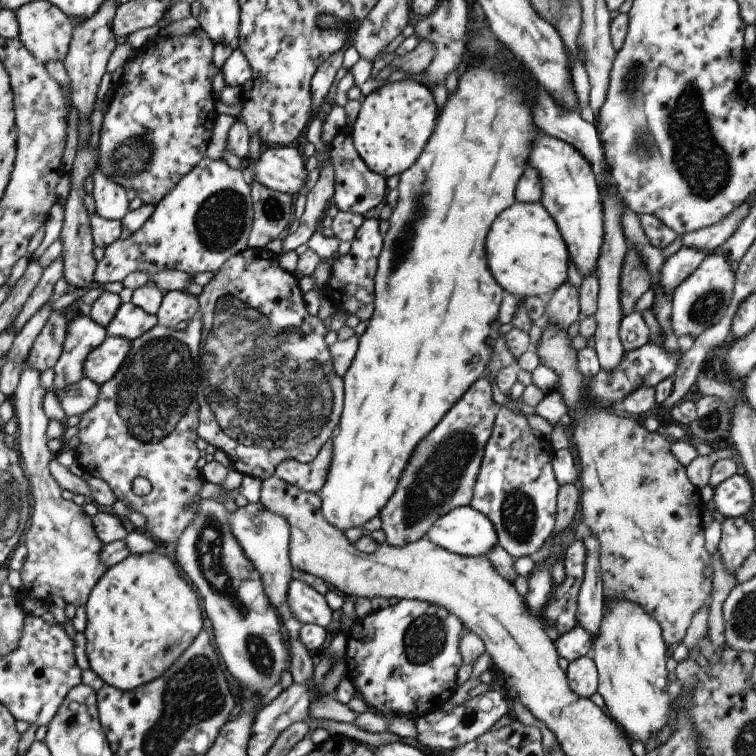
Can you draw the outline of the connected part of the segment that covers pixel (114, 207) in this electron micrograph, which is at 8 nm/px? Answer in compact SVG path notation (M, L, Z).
M97 167L93 171L92 182L96 214L105 219L121 220L129 211L131 195L128 194L128 190Z

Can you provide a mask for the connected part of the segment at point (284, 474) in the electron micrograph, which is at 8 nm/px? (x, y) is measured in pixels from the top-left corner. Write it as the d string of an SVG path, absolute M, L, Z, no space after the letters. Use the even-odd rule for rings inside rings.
M329 438L317 457L309 463L294 459L283 460L275 468L275 475L302 492L318 493L324 486L333 459L333 438Z

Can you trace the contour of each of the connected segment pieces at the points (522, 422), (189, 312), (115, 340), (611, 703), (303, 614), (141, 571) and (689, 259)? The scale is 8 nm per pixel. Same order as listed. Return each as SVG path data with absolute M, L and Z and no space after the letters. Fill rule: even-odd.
M500 395L499 402L502 406L486 443L469 505L492 521L498 544L515 560L534 554L550 538L560 485L551 463L554 450L546 438L534 433L527 417L520 412L522 400Z
M168 291L164 296L155 314L158 323L162 326L175 328L182 320L189 321L199 310L199 300L196 295L187 291Z
M107 335L104 342L85 358L83 373L99 385L108 382L120 370L131 346L130 339Z
M626 597L608 599L603 607L605 613L591 653L591 659L600 677L597 691L603 696L604 710L619 724L627 738L630 741L636 739L647 744L647 740L655 735L655 732L661 731L666 724L669 708L673 702L672 697L667 693L669 685L667 660L670 658L671 648L665 643L658 621L636 601Z
M292 579L287 590L292 614L302 623L312 623L326 628L332 622L333 609L325 595L306 583Z
M159 550L141 555L131 554L111 566L91 590L85 609L87 625L84 633L90 668L106 685L124 692L134 691L164 675L204 626L202 603L196 590L180 576L174 562Z
M680 247L672 256L669 256L661 270L659 285L667 292L672 293L676 287L688 278L700 266L708 253L702 249Z

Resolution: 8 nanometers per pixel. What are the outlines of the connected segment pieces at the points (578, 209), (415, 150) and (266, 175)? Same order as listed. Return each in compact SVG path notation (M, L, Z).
M540 132L532 146L530 166L540 174L542 206L556 221L567 244L569 260L583 278L588 277L597 269L605 233L603 198L590 163L576 147Z
M414 79L395 81L366 95L352 126L355 149L366 166L384 178L402 174L415 162L438 120L438 106L432 91Z
M292 146L266 147L257 162L252 165L245 162L244 172L247 178L254 177L272 190L293 195L300 193L307 183L309 172L305 161L300 152Z

